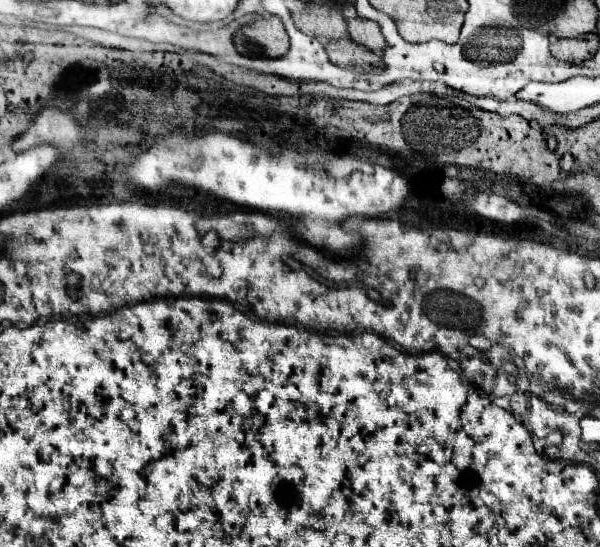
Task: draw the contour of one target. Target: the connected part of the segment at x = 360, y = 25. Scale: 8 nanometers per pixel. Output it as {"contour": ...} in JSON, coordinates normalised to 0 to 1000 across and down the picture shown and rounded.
{"contour":[[[588,33],[588,37],[578,37],[578,48],[582,48],[585,73],[608,84],[612,91],[638,95],[638,88],[645,84],[632,44],[618,40],[618,37],[605,37],[605,33]]]}

